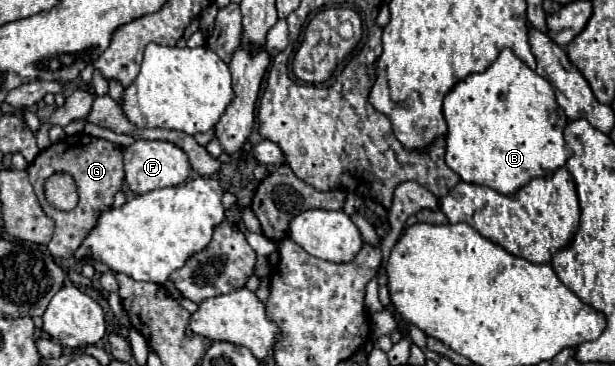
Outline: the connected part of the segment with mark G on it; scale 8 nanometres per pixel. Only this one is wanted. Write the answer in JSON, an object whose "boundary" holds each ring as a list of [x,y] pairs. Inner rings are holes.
{"boundary":[[[84,132],[74,134],[74,136],[66,136],[60,142],[52,144],[50,148],[46,148],[44,152],[38,154],[36,162],[32,162],[28,166],[28,176],[30,176],[30,182],[34,186],[34,192],[42,204],[44,212],[56,222],[56,230],[54,230],[54,236],[48,244],[48,250],[56,258],[68,258],[68,256],[74,256],[78,246],[82,246],[86,234],[90,232],[90,228],[94,228],[98,214],[102,214],[102,210],[112,206],[114,194],[122,188],[122,182],[124,182],[122,148],[114,146],[108,140],[92,138]],[[58,172],[70,174],[76,182],[80,202],[72,212],[62,212],[62,210],[50,206],[50,202],[46,202],[46,194],[44,194],[46,178],[50,178],[52,174],[58,174]]]}

